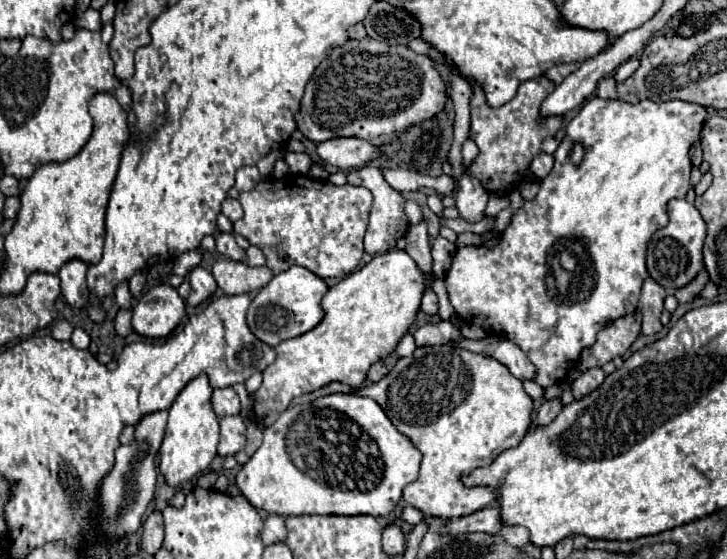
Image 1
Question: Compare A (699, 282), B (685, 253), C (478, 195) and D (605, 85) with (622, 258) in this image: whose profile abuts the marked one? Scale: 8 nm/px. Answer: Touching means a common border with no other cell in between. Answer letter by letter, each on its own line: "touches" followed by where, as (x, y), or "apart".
A: apart
B: touches (657, 230)
C: apart
D: touches (605, 98)

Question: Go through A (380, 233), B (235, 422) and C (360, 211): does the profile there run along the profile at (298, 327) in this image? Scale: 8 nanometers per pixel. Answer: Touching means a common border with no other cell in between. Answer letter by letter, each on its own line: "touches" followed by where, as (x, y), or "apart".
A: apart
B: apart
C: touches (304, 268)

